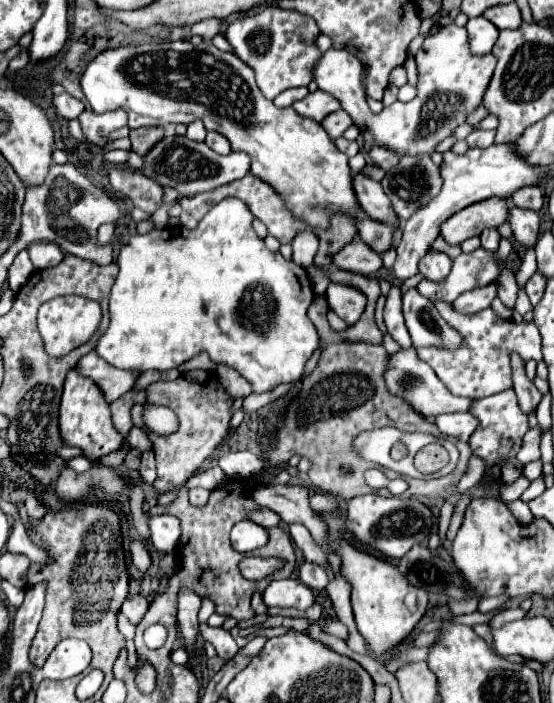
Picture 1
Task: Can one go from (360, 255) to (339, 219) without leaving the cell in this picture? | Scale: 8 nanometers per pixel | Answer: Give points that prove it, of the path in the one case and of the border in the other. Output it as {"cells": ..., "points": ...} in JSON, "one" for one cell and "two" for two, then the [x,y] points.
{"cells":"two","points":[[331,266],[333,253],[336,253],[337,249],[342,249],[346,244],[350,244],[350,242],[353,242],[354,239],[356,239],[359,236]]}

